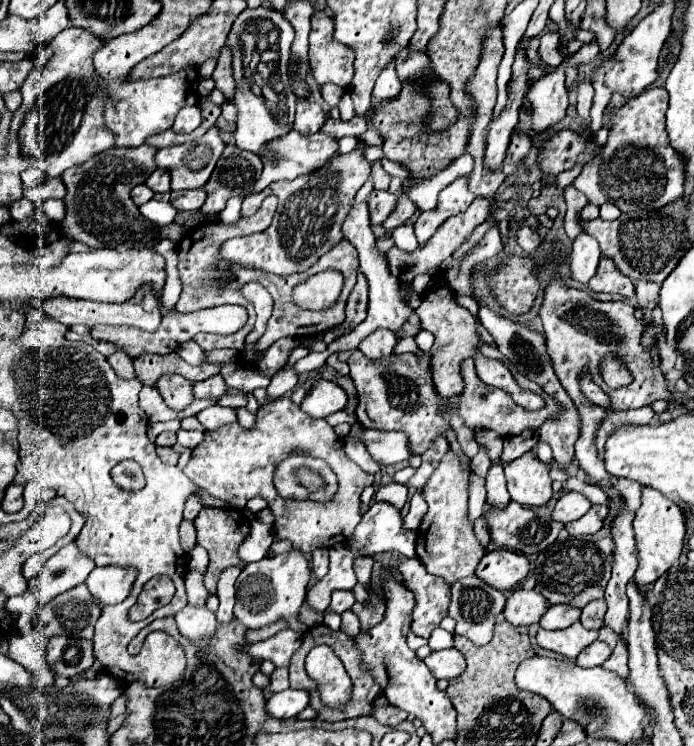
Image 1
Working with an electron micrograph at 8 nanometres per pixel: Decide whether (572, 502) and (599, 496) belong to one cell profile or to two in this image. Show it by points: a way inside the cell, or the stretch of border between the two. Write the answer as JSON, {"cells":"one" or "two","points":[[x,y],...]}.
{"cells":"two","points":[[579,492],[580,494],[587,496],[589,502],[591,502],[593,505]]}

